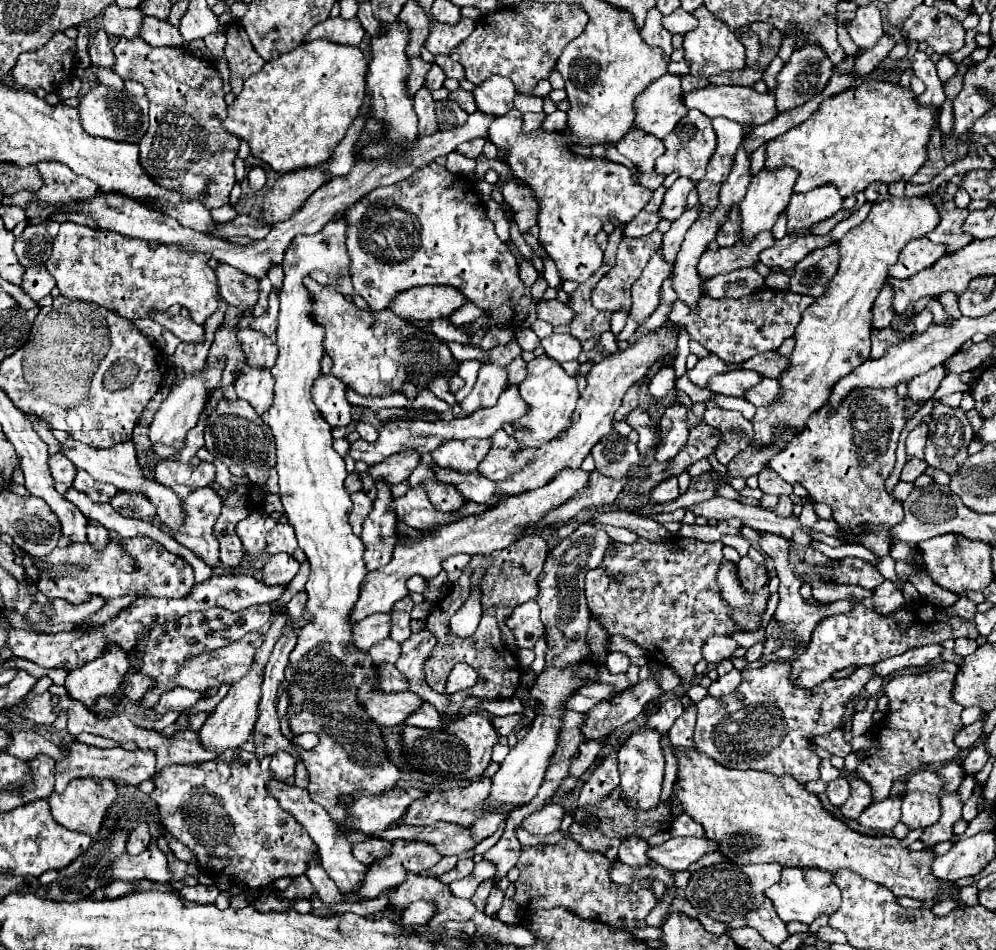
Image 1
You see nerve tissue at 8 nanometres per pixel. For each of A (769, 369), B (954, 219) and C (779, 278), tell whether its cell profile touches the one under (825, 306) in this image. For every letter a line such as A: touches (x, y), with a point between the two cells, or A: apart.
A: touches (785, 369)
B: touches (937, 223)
C: apart

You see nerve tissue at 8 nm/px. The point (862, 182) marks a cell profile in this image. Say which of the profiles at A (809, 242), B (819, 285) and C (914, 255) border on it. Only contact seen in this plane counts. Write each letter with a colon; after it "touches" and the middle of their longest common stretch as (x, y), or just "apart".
A: apart
B: apart
C: apart

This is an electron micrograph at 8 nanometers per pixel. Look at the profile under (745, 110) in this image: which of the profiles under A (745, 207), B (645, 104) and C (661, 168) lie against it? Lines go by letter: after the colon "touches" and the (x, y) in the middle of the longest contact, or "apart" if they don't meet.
A: apart
B: touches (684, 102)
C: touches (701, 112)

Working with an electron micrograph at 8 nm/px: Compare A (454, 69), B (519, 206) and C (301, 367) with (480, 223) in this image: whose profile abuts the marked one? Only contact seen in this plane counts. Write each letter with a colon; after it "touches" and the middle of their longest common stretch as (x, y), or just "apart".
A: apart
B: apart
C: touches (345, 243)

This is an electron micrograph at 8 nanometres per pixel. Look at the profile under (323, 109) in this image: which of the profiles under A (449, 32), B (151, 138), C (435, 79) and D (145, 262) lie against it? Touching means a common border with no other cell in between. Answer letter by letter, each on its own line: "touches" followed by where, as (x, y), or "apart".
A: apart
B: touches (224, 127)
C: apart
D: apart

